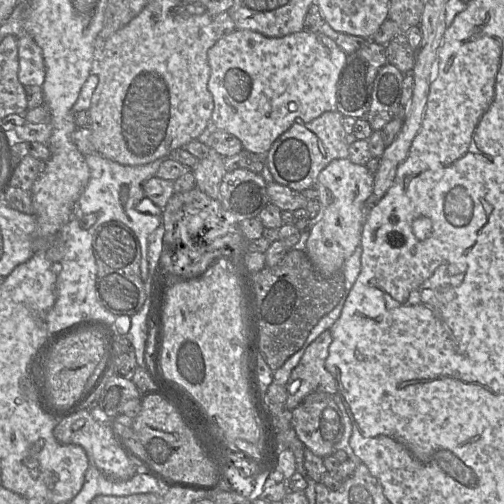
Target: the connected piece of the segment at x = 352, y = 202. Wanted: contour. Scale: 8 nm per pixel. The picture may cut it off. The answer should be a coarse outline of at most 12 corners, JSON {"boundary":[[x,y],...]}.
{"boundary":[[331,161],[305,252],[324,277],[359,246],[373,186],[367,167]]}

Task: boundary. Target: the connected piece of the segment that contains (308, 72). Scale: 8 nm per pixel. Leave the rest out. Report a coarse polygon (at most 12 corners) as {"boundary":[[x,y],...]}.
{"boundary":[[248,29],[208,50],[212,129],[266,155],[337,110],[347,54]]}

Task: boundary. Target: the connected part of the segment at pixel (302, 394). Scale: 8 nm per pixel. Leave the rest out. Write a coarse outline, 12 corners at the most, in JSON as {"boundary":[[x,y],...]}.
{"boundary":[[326,330],[306,349],[285,385],[292,411],[312,392],[337,396],[325,367]]}

